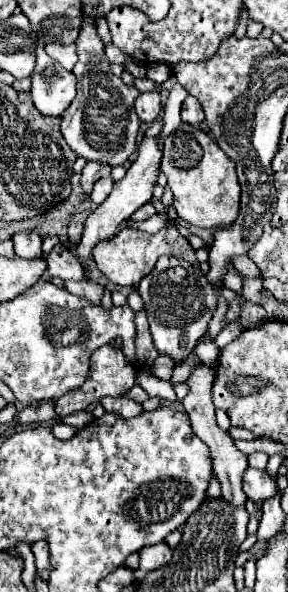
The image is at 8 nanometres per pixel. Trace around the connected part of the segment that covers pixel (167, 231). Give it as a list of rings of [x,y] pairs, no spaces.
[[[124,227],[120,229],[114,239],[106,245],[98,245],[94,251],[94,261],[98,265],[98,269],[116,285],[138,285],[138,281],[142,277],[146,277],[156,261],[162,257],[162,255],[174,255],[174,257],[180,257],[188,263],[196,263],[196,251],[192,249],[192,245],[188,243],[186,237],[182,237],[178,233],[176,227],[164,227],[160,229],[158,233],[154,235],[148,235],[144,231],[138,231],[138,229],[130,229],[130,227]]]

